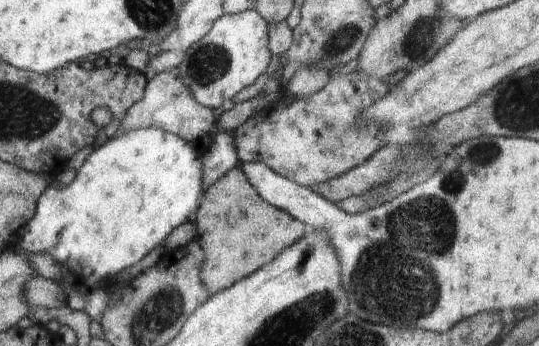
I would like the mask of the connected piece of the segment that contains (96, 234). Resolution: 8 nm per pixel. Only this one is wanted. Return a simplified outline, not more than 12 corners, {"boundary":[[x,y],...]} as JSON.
{"boundary":[[156,127],[51,185],[18,245],[99,321],[119,272],[196,216],[202,152]]}

